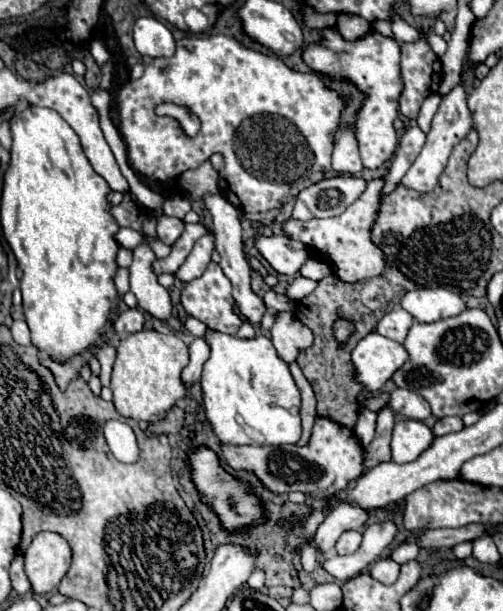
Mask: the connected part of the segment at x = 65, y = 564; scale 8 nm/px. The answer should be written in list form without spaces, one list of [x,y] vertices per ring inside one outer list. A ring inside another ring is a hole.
[[[44,531],[38,533],[24,553],[24,571],[34,593],[52,593],[70,567],[70,545],[64,537]]]

